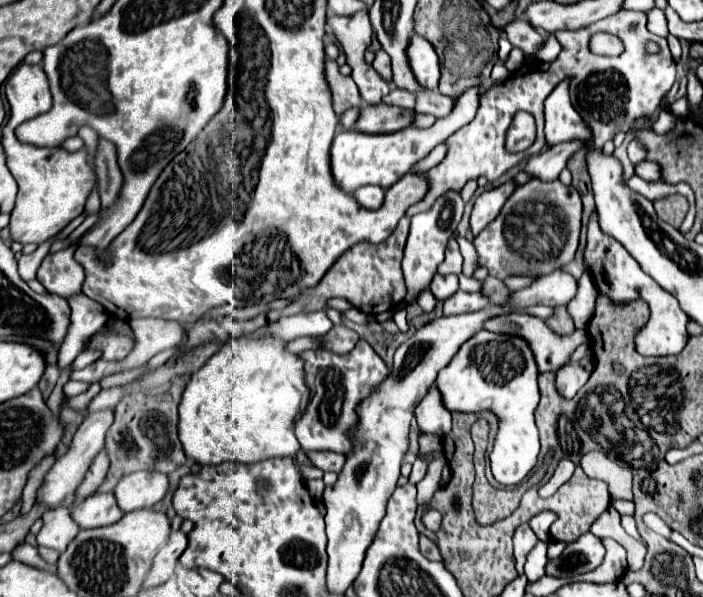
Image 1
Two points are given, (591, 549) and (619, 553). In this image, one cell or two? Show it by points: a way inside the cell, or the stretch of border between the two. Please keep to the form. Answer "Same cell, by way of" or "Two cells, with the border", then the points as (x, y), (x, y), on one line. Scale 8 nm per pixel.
Two cells, with the border (572, 580), (573, 576), (593, 571), (604, 562), (606, 548), (604, 547), (603, 541), (601, 539)

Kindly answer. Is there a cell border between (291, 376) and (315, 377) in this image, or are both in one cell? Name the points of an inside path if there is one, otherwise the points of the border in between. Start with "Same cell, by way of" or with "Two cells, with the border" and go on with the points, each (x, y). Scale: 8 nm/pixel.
Two cells, with the border (297, 355), (303, 361), (305, 384), (309, 389), (307, 407), (295, 424), (294, 429), (296, 439), (301, 447), (301, 453)

